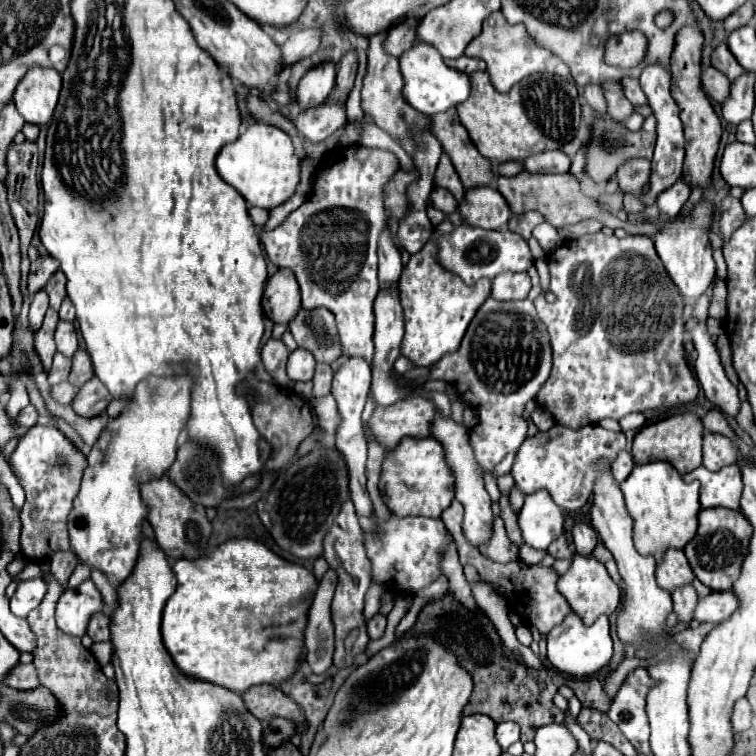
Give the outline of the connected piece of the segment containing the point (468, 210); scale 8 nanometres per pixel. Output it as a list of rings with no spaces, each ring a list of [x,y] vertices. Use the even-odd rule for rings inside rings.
[[[473,187],[465,191],[463,201],[457,211],[463,217],[467,227],[483,227],[483,229],[503,229],[511,219],[509,205],[503,195],[493,187]]]

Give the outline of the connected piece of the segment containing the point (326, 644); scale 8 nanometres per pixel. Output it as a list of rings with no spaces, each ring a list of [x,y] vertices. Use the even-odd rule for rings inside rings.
[[[329,569],[319,581],[319,589],[309,609],[309,623],[305,629],[305,661],[313,673],[325,673],[333,663],[333,621],[331,599],[337,587],[337,573]]]

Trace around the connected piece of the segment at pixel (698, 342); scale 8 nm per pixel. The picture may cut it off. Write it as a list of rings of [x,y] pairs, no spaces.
[[[697,323],[689,333],[697,349],[695,373],[705,391],[705,397],[723,413],[737,417],[741,407],[737,387],[725,377],[725,371],[719,361],[719,353],[711,341],[711,335],[705,331],[705,323]]]

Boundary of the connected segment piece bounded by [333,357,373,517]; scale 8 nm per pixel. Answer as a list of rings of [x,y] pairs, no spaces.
[[[351,357],[347,363],[343,363],[333,379],[333,397],[339,405],[341,413],[341,425],[337,429],[337,449],[343,453],[347,465],[349,465],[349,489],[351,489],[351,501],[357,509],[359,517],[369,517],[373,513],[373,505],[369,499],[369,493],[365,489],[365,461],[367,461],[367,441],[363,435],[363,423],[361,413],[365,407],[365,399],[371,387],[371,367],[363,357]]]

